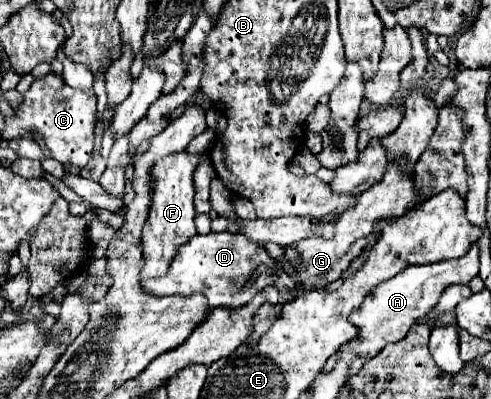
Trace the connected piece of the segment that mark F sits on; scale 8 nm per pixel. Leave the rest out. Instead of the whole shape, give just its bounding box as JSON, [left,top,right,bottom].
[140,153,202,279]

